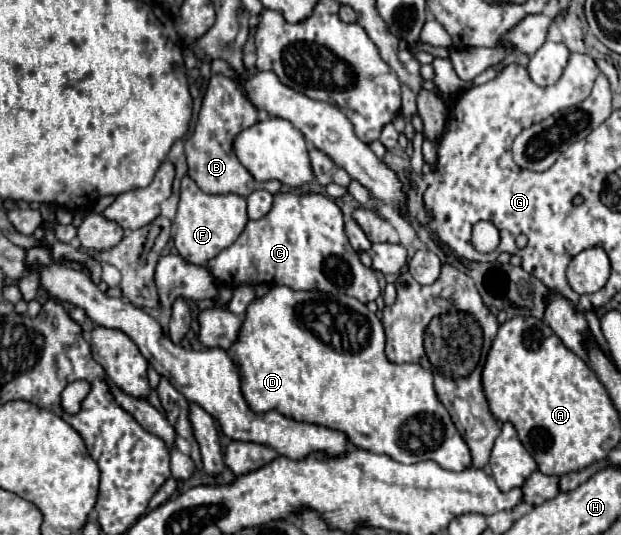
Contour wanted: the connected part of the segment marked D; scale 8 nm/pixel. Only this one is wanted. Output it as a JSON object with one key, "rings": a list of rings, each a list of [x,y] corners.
{"rings":[[[271,286],[271,290],[263,296],[257,298],[255,302],[249,304],[247,308],[247,318],[243,322],[239,340],[229,348],[229,356],[233,358],[233,362],[239,366],[239,374],[241,374],[241,388],[243,388],[243,396],[247,400],[247,404],[255,410],[255,412],[269,412],[269,410],[277,410],[279,414],[293,418],[297,422],[307,422],[307,424],[317,424],[317,426],[325,426],[329,430],[339,430],[347,436],[347,440],[363,450],[375,452],[375,454],[387,454],[397,462],[403,464],[415,464],[415,462],[423,462],[423,460],[433,460],[437,462],[441,468],[445,470],[465,470],[471,466],[471,452],[469,446],[465,444],[465,440],[461,438],[461,434],[457,432],[449,412],[445,410],[445,406],[439,402],[435,390],[433,390],[433,378],[431,372],[419,364],[393,364],[387,360],[385,356],[385,332],[381,326],[381,320],[357,298],[351,296],[333,296],[333,294],[323,294],[323,292],[297,292],[291,290],[287,286]]]}

